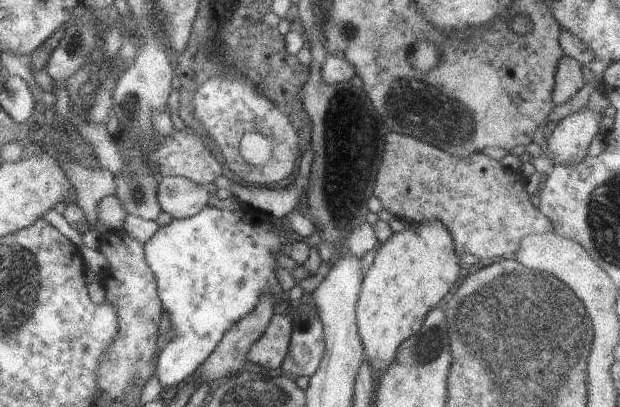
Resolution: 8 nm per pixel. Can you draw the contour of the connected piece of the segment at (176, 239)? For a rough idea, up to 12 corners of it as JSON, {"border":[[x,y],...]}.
{"border":[[205,205],[144,254],[179,387],[270,294],[283,303],[273,219]]}

